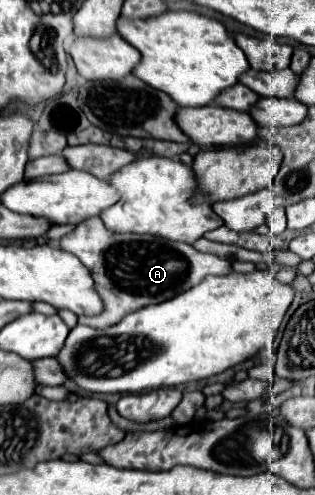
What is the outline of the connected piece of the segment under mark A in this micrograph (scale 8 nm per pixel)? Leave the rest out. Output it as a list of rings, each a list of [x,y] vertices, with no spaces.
[[[97,216],[75,224],[75,228],[59,240],[59,246],[61,246],[61,250],[75,254],[89,268],[89,272],[93,276],[93,282],[95,282],[95,290],[97,290],[99,298],[103,300],[103,312],[101,314],[97,314],[97,316],[79,316],[79,324],[93,326],[93,328],[113,326],[125,314],[129,314],[133,310],[139,310],[139,308],[149,306],[149,304],[159,304],[159,302],[171,300],[171,298],[179,296],[181,292],[197,286],[209,274],[231,274],[233,272],[231,262],[225,260],[225,258],[219,258],[215,254],[205,254],[205,252],[195,250],[191,244],[173,242],[173,240],[159,238],[159,236],[117,234],[117,232],[107,230],[103,226],[101,218],[97,218]]]

